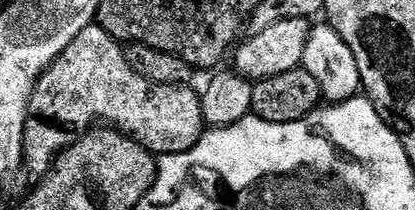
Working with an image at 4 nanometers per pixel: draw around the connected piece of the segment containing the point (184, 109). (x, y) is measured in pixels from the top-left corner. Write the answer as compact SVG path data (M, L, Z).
M84 27L45 68L49 74L49 85L35 85L41 93L34 95L39 97L39 105L59 119L79 123L93 119L91 129L108 125L128 135L157 157L174 155L195 146L207 127L201 115L198 92L189 91L193 89L185 85L173 87L169 83L153 83L136 75L129 68L126 52L119 49L116 39L111 39L102 27Z

